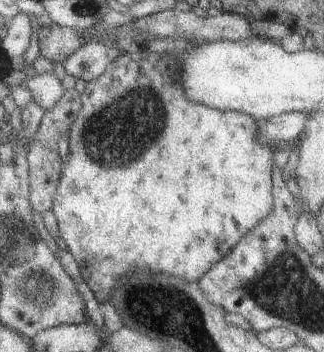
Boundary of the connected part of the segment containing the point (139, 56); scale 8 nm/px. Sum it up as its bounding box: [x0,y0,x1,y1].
[52,45,274,303]

